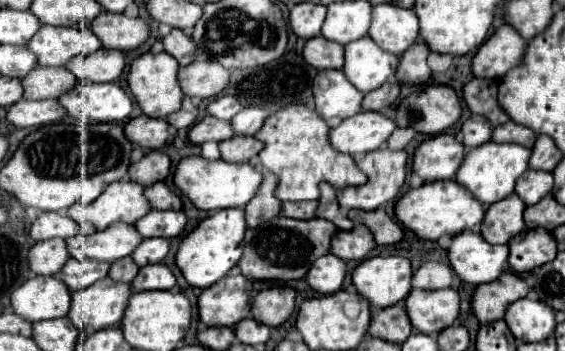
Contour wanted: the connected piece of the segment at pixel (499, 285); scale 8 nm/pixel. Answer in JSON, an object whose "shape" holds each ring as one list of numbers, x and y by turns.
{"shape":[[503,273,497,281,479,285,473,295,473,313,481,325,499,321,505,317,505,311,517,299,527,297,527,283,515,273]]}

